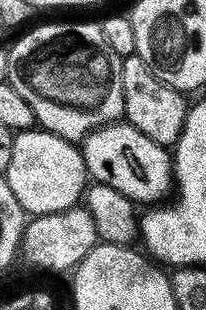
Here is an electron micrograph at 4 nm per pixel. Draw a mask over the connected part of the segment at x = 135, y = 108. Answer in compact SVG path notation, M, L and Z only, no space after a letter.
M124 56L122 62L121 90L125 98L123 115L126 123L141 130L141 134L145 134L145 138L153 138L153 142L164 146L174 146L185 126L189 107L188 97L157 79L153 70L149 70L149 66L145 66L145 62L139 56Z

